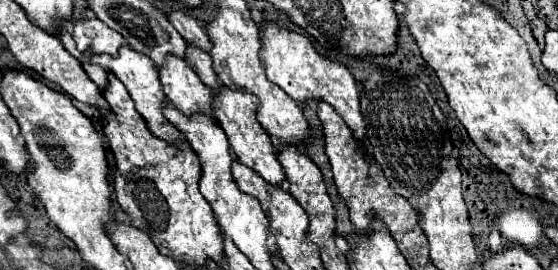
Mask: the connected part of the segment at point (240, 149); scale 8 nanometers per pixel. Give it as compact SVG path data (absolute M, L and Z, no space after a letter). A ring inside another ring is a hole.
M221 87L215 93L215 117L221 129L225 131L237 159L249 169L253 169L255 173L259 173L267 183L281 187L285 181L285 173L277 159L277 149L271 137L265 133L265 129L257 121L257 99L245 91L233 91L229 87Z

